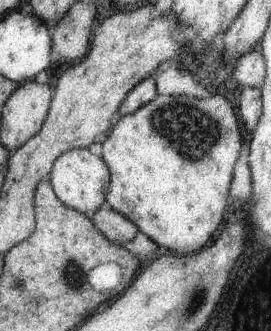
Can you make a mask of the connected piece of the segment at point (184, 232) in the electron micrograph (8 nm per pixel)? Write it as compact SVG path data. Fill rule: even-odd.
M153 75L136 84L123 101L120 108L122 116L102 141L102 157L111 166L111 187L108 188L107 200L113 210L135 222L140 232L160 247L164 246L166 253L188 255L208 245L224 221L232 169L240 157L242 135L238 133L234 109L224 96L215 93L208 99L162 97L156 91Z

